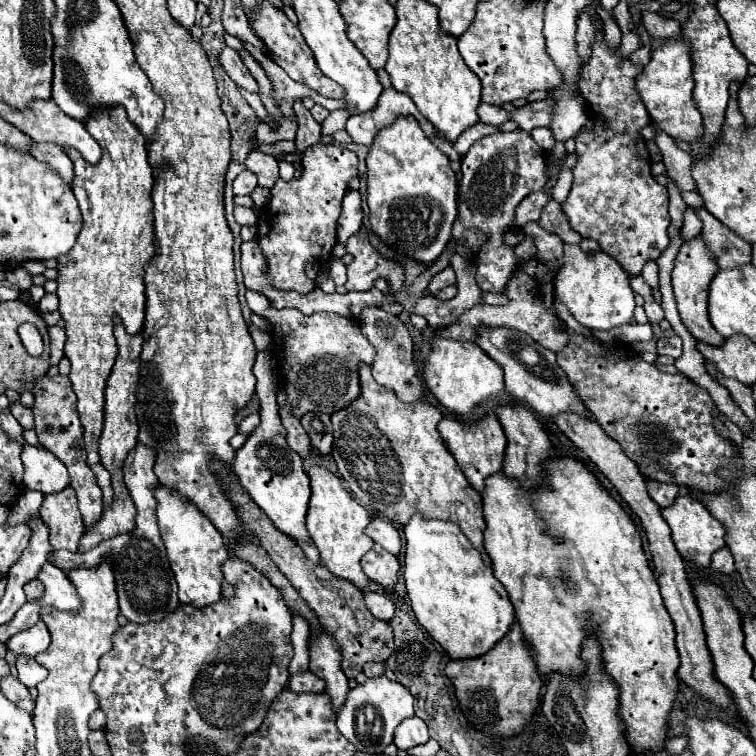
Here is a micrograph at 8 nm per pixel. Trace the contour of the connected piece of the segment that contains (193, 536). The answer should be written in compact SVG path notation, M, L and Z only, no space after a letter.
M163 485L155 489L155 497L159 503L157 519L161 537L167 547L167 557L179 585L179 601L197 609L217 603L221 599L221 579L209 571L221 571L223 559L229 557L229 549L221 533L217 533L213 523L195 505L185 505L181 497L169 493L169 489L165 489Z

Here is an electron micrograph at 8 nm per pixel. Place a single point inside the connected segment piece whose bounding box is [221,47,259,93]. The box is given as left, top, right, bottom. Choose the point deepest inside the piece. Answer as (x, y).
(231, 60)

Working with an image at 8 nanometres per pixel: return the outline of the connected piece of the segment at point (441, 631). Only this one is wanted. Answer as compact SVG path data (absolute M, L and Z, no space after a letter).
M417 513L403 527L405 531L405 585L409 593L409 601L417 621L427 629L427 633L449 653L451 659L469 659L487 653L511 627L515 619L513 605L509 601L509 593L493 575L493 569L487 567L481 559L481 553L469 545L467 537L461 533L457 523L427 519Z

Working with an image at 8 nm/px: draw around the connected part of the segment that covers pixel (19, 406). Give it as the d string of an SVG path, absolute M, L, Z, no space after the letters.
M11 403L9 409L11 409L13 417L21 423L23 429L33 429L35 427L35 423L33 423L33 411L29 407L25 407L23 403Z

